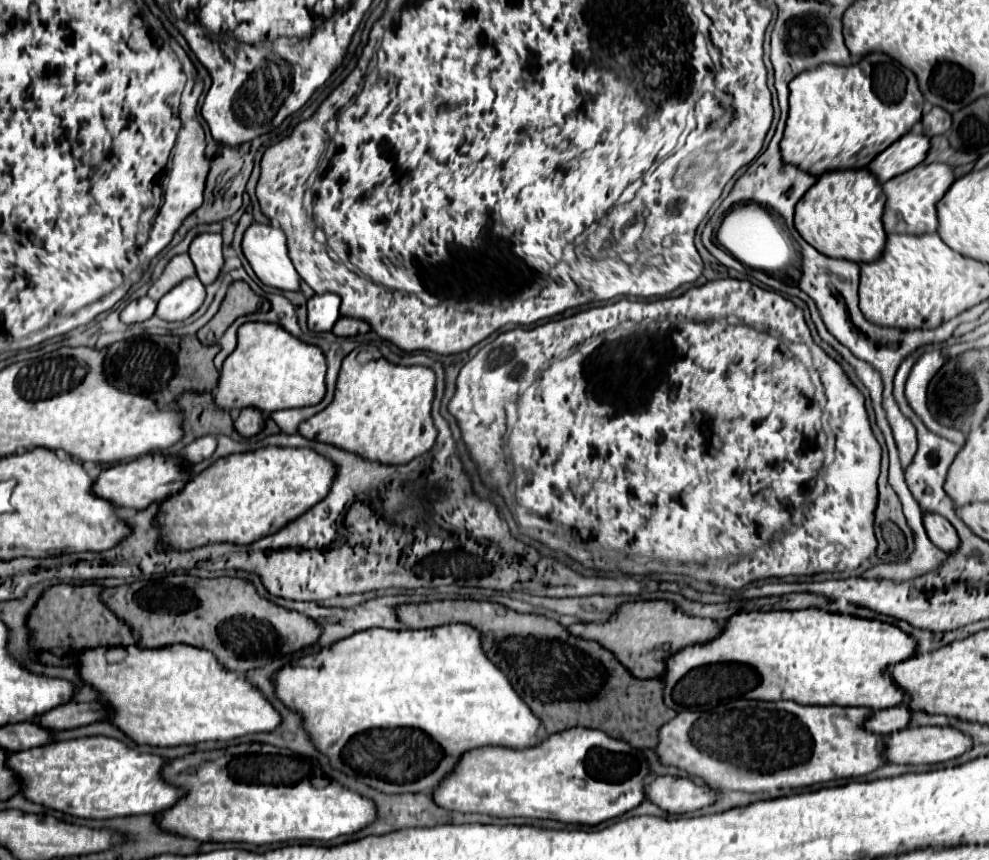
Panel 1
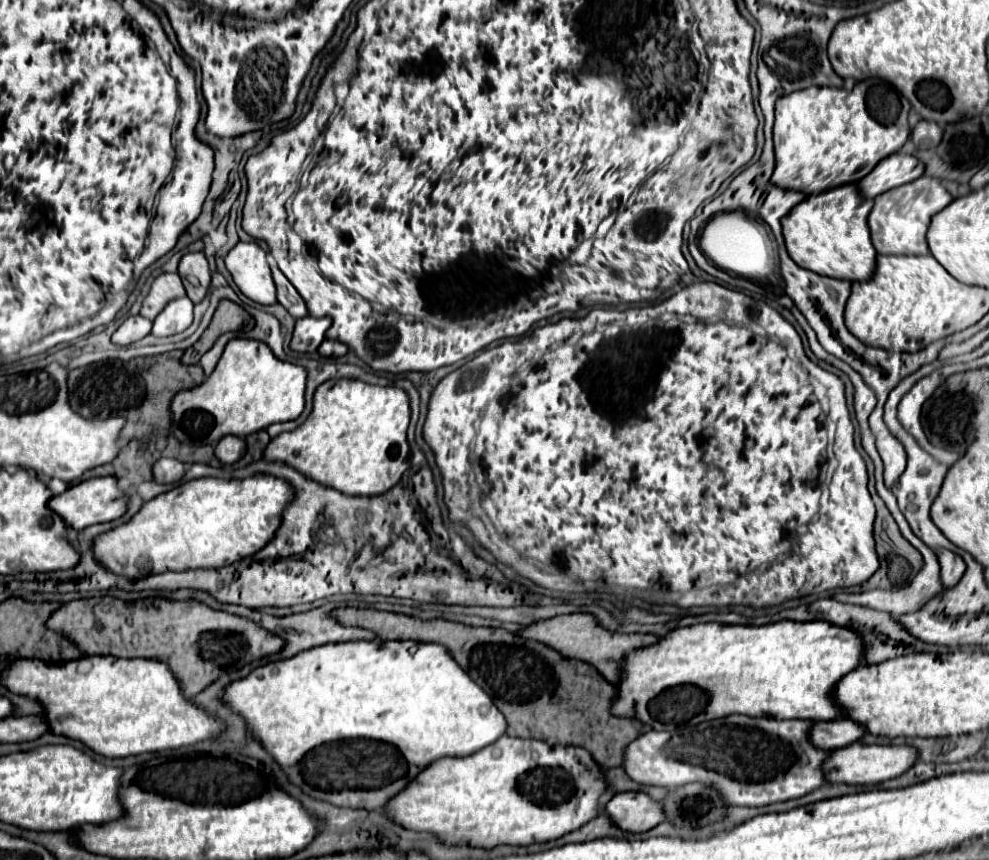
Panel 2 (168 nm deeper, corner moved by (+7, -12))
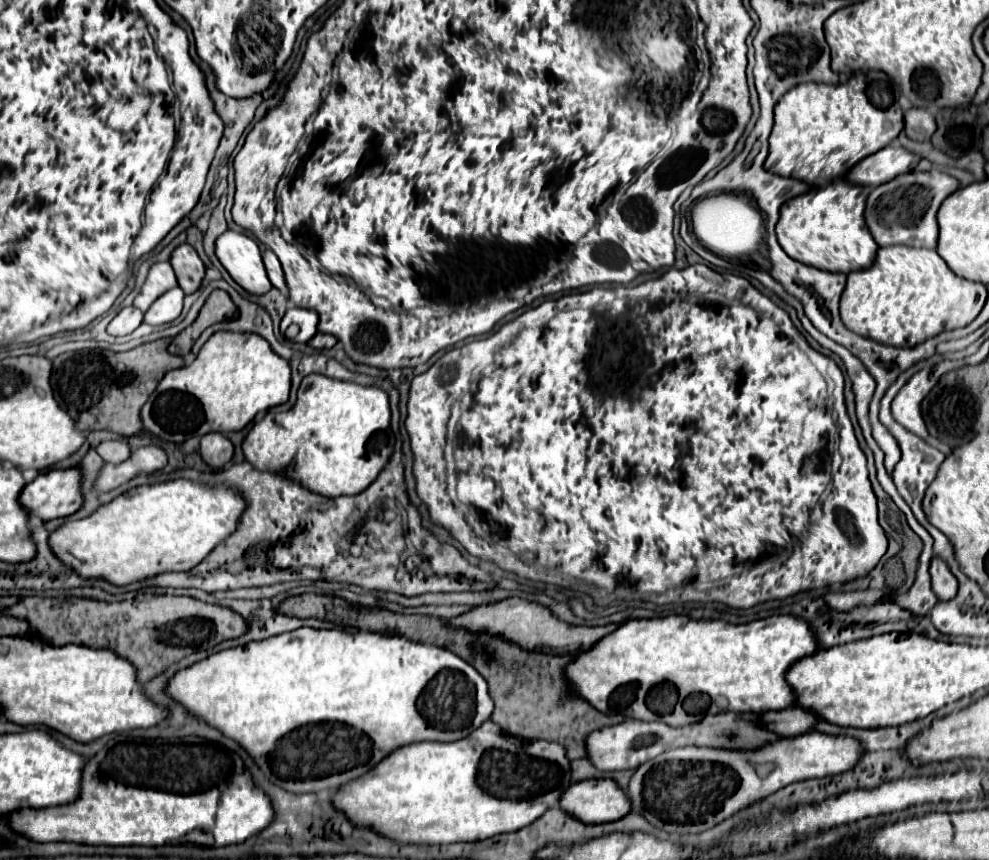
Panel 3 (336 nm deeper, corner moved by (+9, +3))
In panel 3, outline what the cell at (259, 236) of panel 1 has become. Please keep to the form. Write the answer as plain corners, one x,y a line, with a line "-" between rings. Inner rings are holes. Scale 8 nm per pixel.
227,230
215,242
215,254
231,278
251,294
271,290
257,242
241,232

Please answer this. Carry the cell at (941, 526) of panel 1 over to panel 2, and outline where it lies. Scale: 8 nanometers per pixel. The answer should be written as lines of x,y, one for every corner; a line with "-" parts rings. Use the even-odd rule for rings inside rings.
937,551
939,563
941,563
941,583
943,589
951,589
965,573
965,563
961,557
953,555
951,551

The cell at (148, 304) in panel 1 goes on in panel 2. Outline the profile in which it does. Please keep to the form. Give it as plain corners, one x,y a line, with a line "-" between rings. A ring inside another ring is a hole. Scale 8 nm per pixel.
135,315
135,317
129,317
115,333
113,333
113,343
115,345
131,345
133,341
139,341
143,339
145,335
151,333
151,321
141,317
141,315

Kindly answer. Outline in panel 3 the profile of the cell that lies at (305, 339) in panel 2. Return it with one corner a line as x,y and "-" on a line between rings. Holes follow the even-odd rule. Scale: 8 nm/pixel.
291,308
291,310
287,310
287,314
281,322
281,330
285,330
289,324
297,324
301,328
301,332
297,334
295,342
309,342
313,338
313,334
317,332
317,320
319,320
319,314
315,310

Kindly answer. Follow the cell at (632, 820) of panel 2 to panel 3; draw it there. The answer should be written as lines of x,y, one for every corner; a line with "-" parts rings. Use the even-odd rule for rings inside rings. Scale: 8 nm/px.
583,780
569,786
561,808
587,824
615,822
631,812
629,794
615,780

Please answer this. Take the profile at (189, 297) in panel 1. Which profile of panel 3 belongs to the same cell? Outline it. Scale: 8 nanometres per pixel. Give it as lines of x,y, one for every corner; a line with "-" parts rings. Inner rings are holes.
175,286
173,290
165,292
163,296
159,296
159,300
155,300
151,304
151,308
145,312
143,322
151,324
151,326
161,326
161,324
173,322
183,310
183,298
185,298
185,292
179,286

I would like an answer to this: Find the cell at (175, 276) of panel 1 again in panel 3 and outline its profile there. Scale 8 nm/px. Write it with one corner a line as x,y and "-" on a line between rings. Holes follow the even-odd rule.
157,262
151,266
147,280
145,280
141,292
137,294
133,306
137,306
139,310
145,312
161,294
165,294
167,290
171,290
175,286
177,286
177,278
175,278
171,264
169,262

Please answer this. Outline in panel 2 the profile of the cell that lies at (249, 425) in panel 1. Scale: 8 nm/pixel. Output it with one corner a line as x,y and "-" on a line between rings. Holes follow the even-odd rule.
227,435
215,445
215,457
221,463
235,463
241,459
243,453
245,453
245,441
239,437

